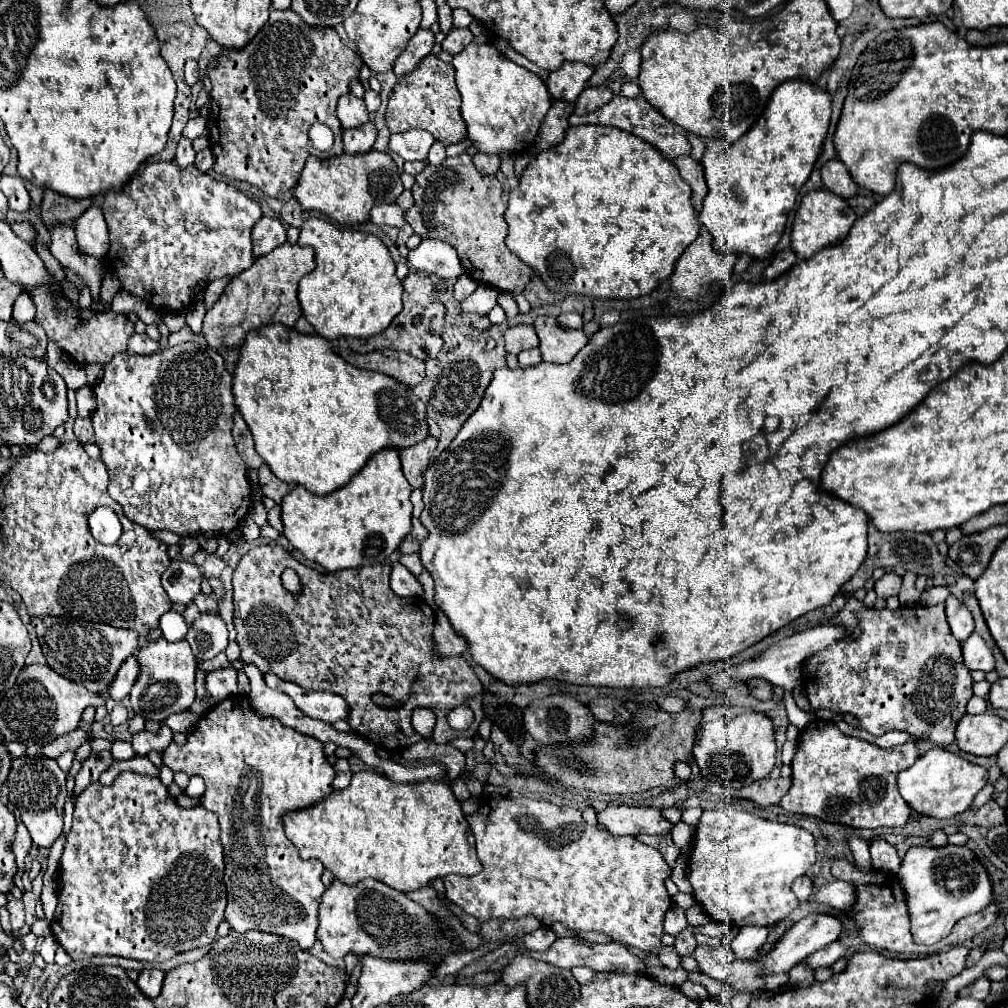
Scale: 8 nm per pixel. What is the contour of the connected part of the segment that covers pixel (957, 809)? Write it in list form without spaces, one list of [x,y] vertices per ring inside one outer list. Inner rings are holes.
[[[931,748],[929,752],[919,756],[919,760],[911,768],[899,772],[897,784],[903,800],[911,806],[911,810],[921,816],[947,820],[971,806],[975,794],[987,784],[987,770],[983,766],[967,762],[957,754],[951,754],[945,748]]]

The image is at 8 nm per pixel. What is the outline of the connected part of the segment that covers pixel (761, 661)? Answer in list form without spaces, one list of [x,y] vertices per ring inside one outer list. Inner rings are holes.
[[[829,622],[823,624],[823,626],[807,628],[807,630],[803,630],[803,632],[797,632],[797,634],[793,634],[793,636],[789,636],[789,638],[785,638],[785,640],[773,644],[773,646],[767,648],[761,656],[757,656],[757,658],[753,658],[753,660],[747,660],[747,662],[739,664],[739,666],[733,670],[733,674],[735,674],[737,678],[741,678],[741,680],[763,678],[763,680],[767,680],[767,682],[771,682],[771,684],[775,684],[775,686],[783,686],[785,690],[783,700],[789,721],[800,730],[803,730],[803,728],[805,728],[809,722],[815,720],[816,717],[815,715],[809,714],[798,708],[792,695],[793,688],[801,682],[801,664],[803,664],[805,658],[813,656],[815,652],[825,650],[827,646],[835,644],[837,640],[841,640],[845,634],[847,634],[847,630],[845,630],[843,626],[829,624]]]

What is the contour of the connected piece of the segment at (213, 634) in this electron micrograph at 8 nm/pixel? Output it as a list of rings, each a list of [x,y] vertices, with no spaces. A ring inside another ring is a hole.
[[[201,612],[189,626],[185,640],[191,644],[197,660],[211,660],[229,644],[225,620],[219,612]]]

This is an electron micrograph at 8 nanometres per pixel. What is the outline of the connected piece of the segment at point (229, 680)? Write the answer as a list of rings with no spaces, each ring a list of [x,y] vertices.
[[[229,664],[207,674],[207,696],[213,702],[223,702],[237,694],[237,670]]]

